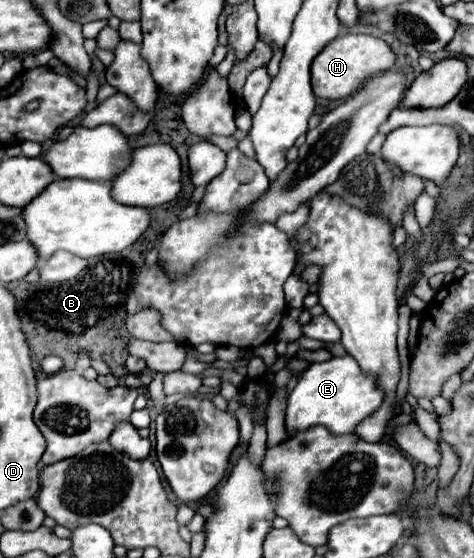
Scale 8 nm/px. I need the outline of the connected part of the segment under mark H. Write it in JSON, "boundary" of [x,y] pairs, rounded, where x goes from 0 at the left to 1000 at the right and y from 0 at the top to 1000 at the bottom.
{"boundary":[[[764,59],[713,63],[658,109],[654,131],[658,131],[662,170],[684,177],[730,177],[772,142],[781,142],[793,131],[827,124],[827,116],[831,116],[831,95],[814,73],[785,63],[764,63]]]}

